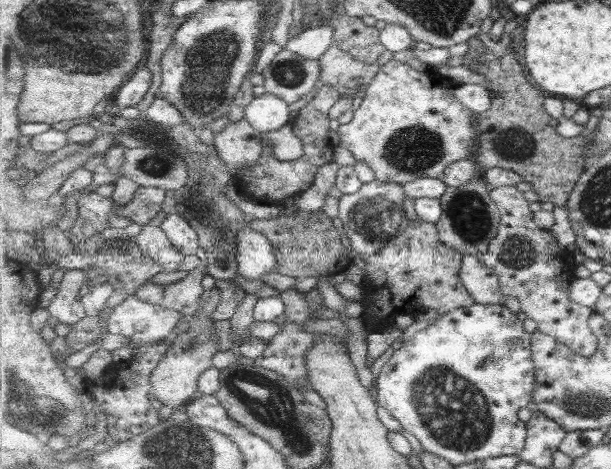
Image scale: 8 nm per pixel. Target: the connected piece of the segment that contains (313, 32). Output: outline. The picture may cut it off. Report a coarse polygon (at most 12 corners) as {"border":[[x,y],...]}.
{"border":[[336,23],[310,28],[287,48],[320,60],[335,44]]}

